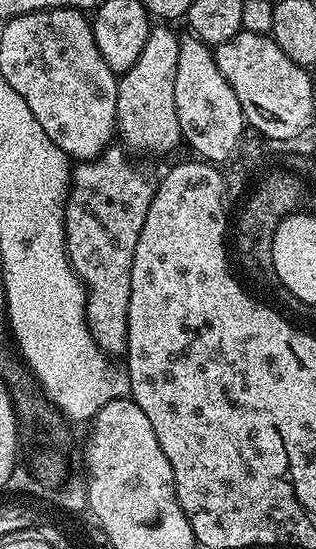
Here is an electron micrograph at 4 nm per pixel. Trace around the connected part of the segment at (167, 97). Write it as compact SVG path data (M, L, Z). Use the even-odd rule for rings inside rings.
M152 25L145 48L141 48L141 56L137 56L137 64L119 78L115 125L121 138L123 134L122 145L136 155L167 154L181 146L183 133L177 120L177 104L173 104L180 35L167 26L170 25Z

